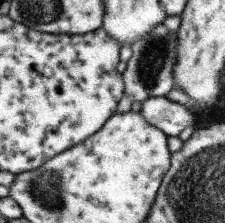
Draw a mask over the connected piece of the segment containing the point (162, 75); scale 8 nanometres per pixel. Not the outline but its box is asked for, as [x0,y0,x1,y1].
[122,23,178,101]

